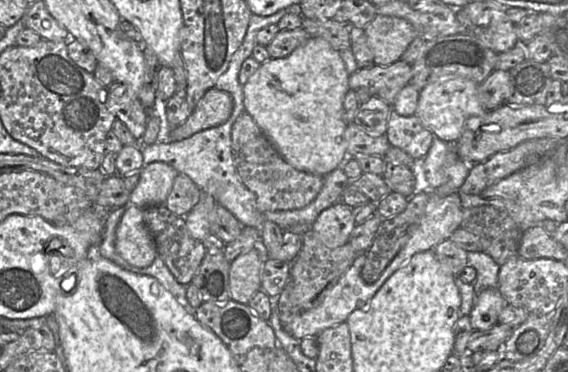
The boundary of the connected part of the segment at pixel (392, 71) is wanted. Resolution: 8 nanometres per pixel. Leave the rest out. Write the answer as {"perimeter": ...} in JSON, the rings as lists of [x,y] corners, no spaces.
{"perimeter":[[[402,59],[389,66],[372,66],[358,69],[349,76],[351,90],[367,88],[392,107],[397,94],[410,82],[412,66]]]}

